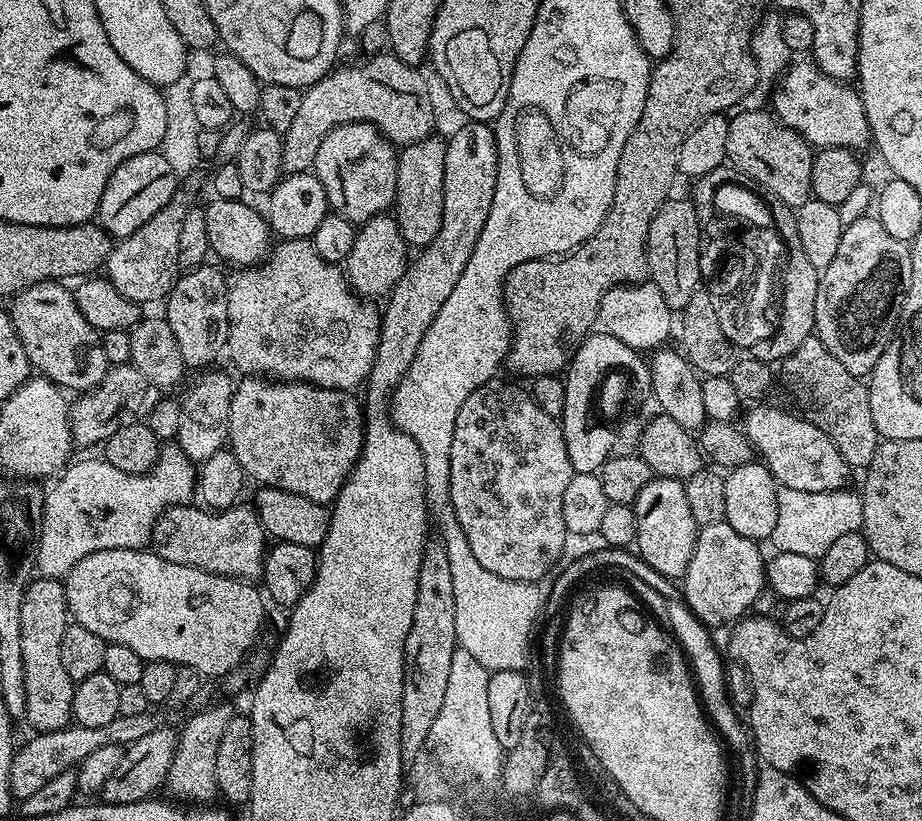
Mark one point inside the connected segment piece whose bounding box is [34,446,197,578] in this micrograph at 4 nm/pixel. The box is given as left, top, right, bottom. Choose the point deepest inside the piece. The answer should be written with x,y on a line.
94,506

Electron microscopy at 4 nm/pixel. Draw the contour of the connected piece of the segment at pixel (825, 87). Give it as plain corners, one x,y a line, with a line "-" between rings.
808,58
797,59
781,73
771,89
770,108
777,120
781,120
787,128
798,133
816,150
861,150
860,148
869,147
872,139
872,131
859,91
851,83
830,78
830,74
823,72

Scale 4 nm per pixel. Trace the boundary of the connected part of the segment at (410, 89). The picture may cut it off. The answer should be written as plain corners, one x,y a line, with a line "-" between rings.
385,54
372,56
361,64
340,67
333,67
328,75
308,87
294,122
290,122
290,130
282,133
285,173
309,171
315,165
322,138
343,124
372,124
396,146
413,144
433,135
436,112
432,109
432,96
413,65
402,62
397,56

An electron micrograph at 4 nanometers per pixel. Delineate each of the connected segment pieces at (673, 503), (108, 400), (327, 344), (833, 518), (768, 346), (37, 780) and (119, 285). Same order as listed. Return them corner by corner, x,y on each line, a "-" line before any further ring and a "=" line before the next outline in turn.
656,476
646,486
642,486
642,494
638,494
634,507
638,522
635,551
640,551
641,558
658,575
679,581
690,566
698,531
694,514
690,514
690,502
686,499
684,481
=
131,363
109,367
106,378
92,391
83,393
80,400
71,405
73,445
88,448
91,444
103,445
104,441
127,424
139,424
147,421
150,410
162,399
161,389
154,387
=
311,239
306,240
280,240
279,243
269,251
266,259
250,268
236,268
233,276
229,275
226,280
228,289
228,301
226,302
226,314
228,315
228,347
226,356
236,363
240,374
251,374
253,377
271,378
277,382
290,380
302,380
305,384
317,384
323,388
342,388
345,390
356,390
368,379
370,370
374,366
374,354
380,337
380,318
382,315
375,303
361,298
350,290
346,279
346,272
339,264
331,264
322,258
318,258
318,250
314,250
=
780,488
778,494
778,522
771,538
781,552
806,554
813,558
823,556
842,534
859,532
864,526
862,496
859,491
833,490
831,492
803,492
=
756,182
753,192
758,198
764,200
766,206
772,211
772,223
776,232
784,240
786,249
786,259
782,264
782,283
778,288
778,323
775,325
775,332
768,340
755,346
754,354
760,360
783,362
813,335
816,326
814,302
818,302
818,282
821,269
815,268
810,262
810,257
802,251
794,209
786,206
786,202
782,202
782,198
778,198
778,194
766,190
766,186
762,186
762,182
=
143,712
133,716
118,715
114,718
114,722
106,722
106,726
98,726
97,728
69,726
53,732
33,735
33,740
26,741
21,748
19,745
12,753
12,761
10,762
12,795
20,802
30,798
32,794
38,793
38,790
42,790
50,779
56,778
64,771
75,769
83,760
90,758
90,754
94,754
94,750
98,750
98,746
133,744
138,742
138,738
146,738
146,734
153,732
157,726
158,720
155,720
152,714
=
192,172
181,177
170,202
151,218
150,227
139,227
132,234
119,239
109,252
105,260
104,274
123,297
139,304
158,299
161,301
167,297
174,283
174,271
178,266
177,254
182,221
195,205
196,194
200,188
200,176

